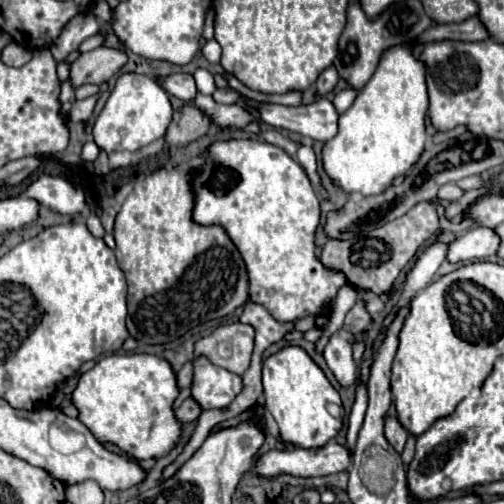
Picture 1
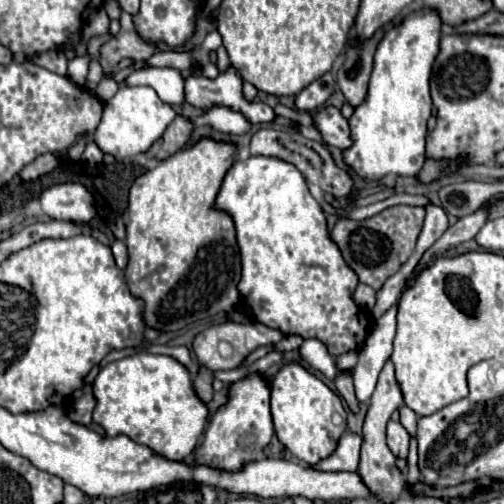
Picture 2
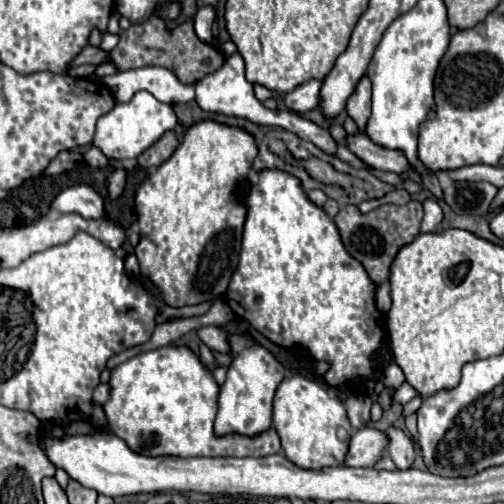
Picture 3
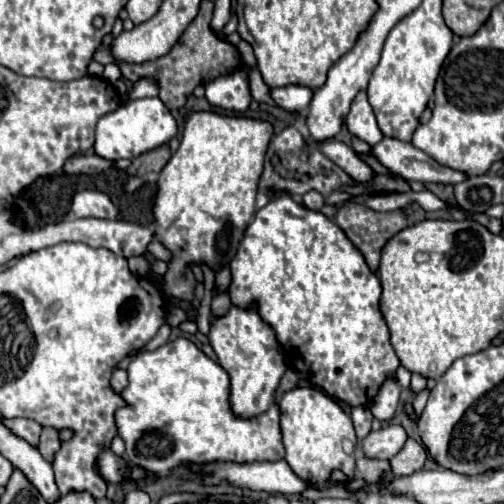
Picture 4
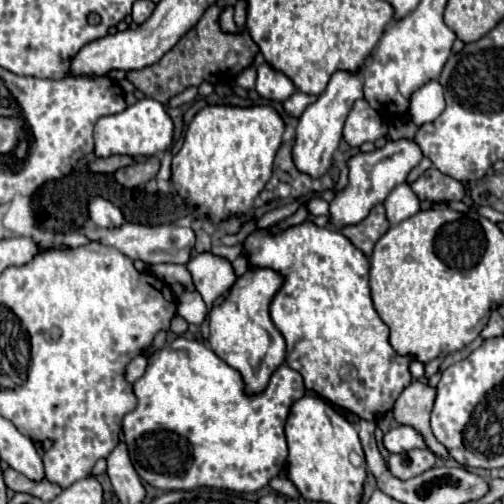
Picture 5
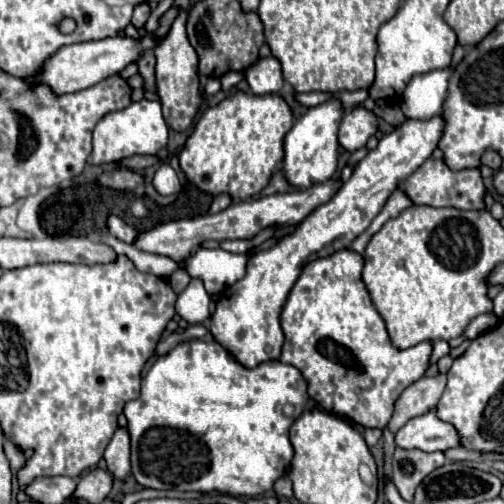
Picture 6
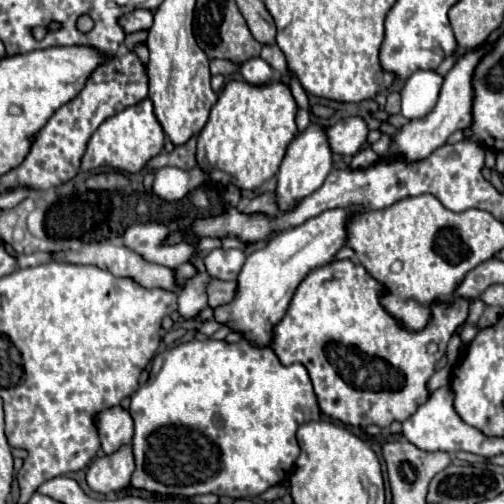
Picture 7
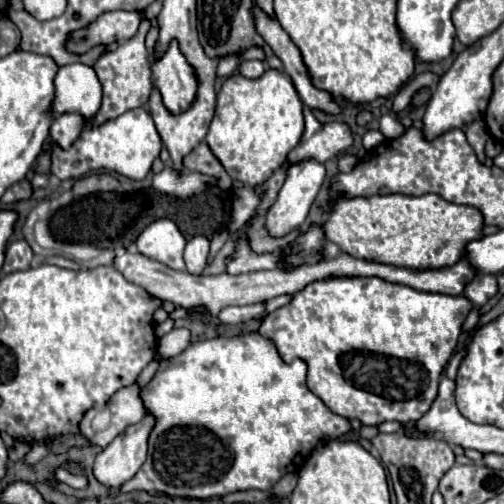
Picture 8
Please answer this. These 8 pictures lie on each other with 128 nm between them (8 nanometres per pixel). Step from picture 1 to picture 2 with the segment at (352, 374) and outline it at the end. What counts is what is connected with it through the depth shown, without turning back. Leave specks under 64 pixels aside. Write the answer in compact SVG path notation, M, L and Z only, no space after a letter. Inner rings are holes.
M340 374L338 378L336 378L336 388L338 388L338 392L340 392L340 396L344 398L344 402L348 404L348 408L350 408L350 412L358 412L360 410L360 402L358 402L358 398L356 398L356 394L354 394L354 388L352 388L352 376L350 374Z

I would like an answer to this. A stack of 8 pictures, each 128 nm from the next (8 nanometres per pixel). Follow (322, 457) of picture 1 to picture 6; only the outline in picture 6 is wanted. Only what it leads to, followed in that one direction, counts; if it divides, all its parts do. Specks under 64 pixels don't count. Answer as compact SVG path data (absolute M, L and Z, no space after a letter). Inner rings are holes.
M436 408L422 416L410 418L404 428L396 434L396 444L400 448L418 448L422 452L446 452L450 448L462 446L456 428L436 416Z

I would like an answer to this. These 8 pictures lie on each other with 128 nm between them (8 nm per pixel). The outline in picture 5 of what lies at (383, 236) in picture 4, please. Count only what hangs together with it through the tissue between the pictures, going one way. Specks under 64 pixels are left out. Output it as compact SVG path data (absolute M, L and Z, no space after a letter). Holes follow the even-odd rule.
M378 204L376 208L372 208L370 216L364 218L360 224L356 226L348 226L342 230L342 234L358 248L362 250L366 256L372 254L372 248L376 244L376 240L390 228L386 214L384 214L384 206Z

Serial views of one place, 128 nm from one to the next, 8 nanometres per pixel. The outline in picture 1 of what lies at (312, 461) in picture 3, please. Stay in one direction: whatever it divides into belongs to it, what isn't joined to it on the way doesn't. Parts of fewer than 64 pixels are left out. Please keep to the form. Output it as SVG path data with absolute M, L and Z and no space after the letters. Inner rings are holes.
M288 346L262 364L262 384L266 394L266 410L274 416L280 438L304 450L322 448L328 440L336 438L342 428L342 420L332 418L326 410L330 402L342 404L338 392L328 382L324 372L312 362L312 358L298 346Z

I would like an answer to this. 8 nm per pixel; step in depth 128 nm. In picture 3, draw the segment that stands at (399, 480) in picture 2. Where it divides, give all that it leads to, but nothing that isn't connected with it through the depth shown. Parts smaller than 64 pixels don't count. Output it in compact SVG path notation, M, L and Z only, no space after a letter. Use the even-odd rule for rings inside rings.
M404 382L404 384L396 390L396 394L394 394L394 402L406 404L406 402L410 402L416 394L418 394L418 392L416 392L416 388L414 388L414 386L410 386L408 382Z

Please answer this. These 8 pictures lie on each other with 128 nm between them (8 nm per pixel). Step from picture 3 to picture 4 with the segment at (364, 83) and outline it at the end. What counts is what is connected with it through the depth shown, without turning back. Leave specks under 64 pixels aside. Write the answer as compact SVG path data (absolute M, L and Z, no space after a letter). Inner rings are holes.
M360 92L356 96L356 100L352 102L350 114L346 118L346 126L348 126L348 132L352 136L368 142L370 146L376 146L384 138L380 128L378 128L376 114L374 114L372 106L366 100L366 92Z

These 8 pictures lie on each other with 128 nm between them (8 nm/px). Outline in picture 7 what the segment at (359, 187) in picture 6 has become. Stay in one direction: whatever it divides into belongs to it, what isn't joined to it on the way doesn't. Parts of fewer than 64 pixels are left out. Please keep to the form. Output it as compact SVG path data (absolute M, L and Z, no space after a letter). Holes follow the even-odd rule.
M482 44L474 50L466 50L460 54L452 70L444 76L444 84L440 88L438 102L434 110L418 120L408 122L402 126L398 134L394 134L394 146L388 150L388 154L402 154L406 160L422 160L428 154L432 154L438 146L442 146L456 130L464 130L472 124L472 104L474 104L474 88L472 88L472 76L478 66L478 62L492 50L492 44ZM354 208L346 210L326 210L320 216L306 220L302 226L294 226L290 230L274 236L264 248L252 252L240 274L238 274L238 294L236 300L224 308L214 310L214 318L242 332L248 340L268 346L274 324L284 316L298 284L316 268L326 266L334 254L346 242L346 220L354 212Z

